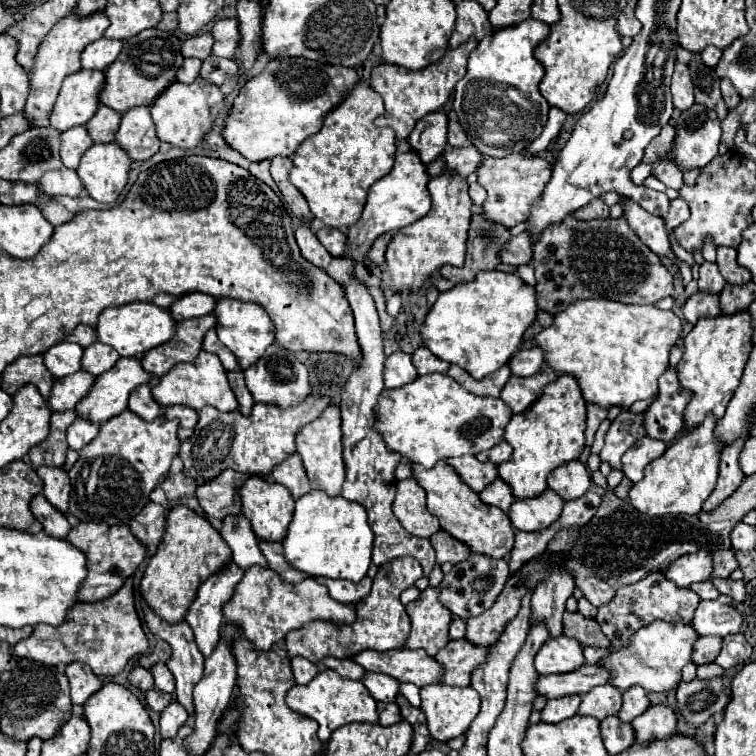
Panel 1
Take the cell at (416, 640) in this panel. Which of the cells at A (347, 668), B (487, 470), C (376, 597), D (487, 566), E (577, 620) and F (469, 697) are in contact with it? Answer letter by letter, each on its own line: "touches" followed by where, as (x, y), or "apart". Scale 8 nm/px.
A: apart
B: apart
C: touches (409, 623)
D: touches (442, 603)
E: apart
F: apart

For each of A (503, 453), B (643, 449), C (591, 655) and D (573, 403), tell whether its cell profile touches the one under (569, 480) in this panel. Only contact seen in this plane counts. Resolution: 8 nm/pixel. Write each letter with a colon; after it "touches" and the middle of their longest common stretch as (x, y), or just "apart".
A: apart
B: apart
C: apart
D: touches (557, 467)

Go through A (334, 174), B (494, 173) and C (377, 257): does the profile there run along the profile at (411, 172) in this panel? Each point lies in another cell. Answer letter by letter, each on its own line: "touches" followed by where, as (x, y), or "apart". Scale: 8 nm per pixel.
A: touches (369, 190)
B: apart
C: touches (374, 241)

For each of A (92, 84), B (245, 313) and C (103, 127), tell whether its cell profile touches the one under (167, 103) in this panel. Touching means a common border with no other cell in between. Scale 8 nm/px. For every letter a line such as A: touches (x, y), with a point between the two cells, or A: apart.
A: apart
B: apart
C: apart

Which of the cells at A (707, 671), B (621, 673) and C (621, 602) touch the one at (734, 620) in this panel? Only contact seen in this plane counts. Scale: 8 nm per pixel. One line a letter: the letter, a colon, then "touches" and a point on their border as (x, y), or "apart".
A: apart
B: touches (694, 630)
C: touches (694, 611)

